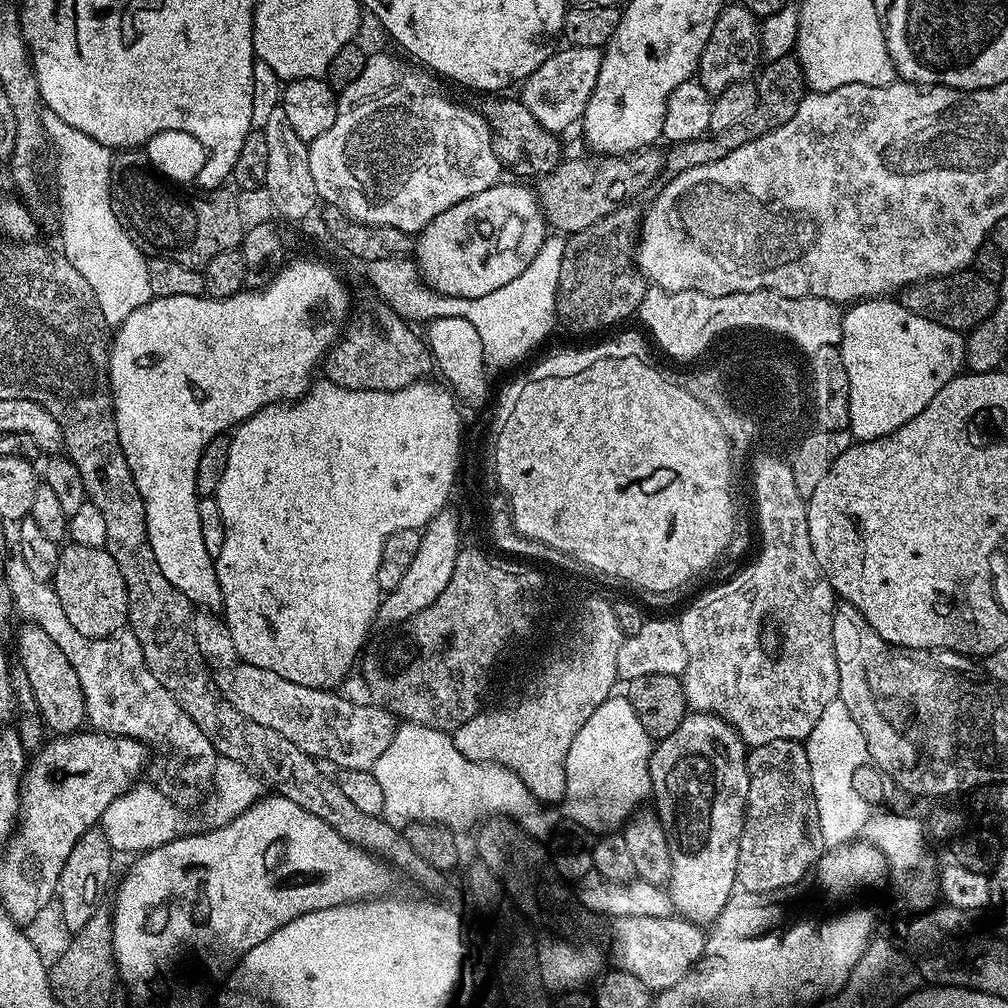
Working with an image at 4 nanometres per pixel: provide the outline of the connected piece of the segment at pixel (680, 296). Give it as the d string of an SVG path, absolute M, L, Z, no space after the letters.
M649 287L638 309L643 331L654 341L655 347L676 360L696 360L719 336L735 328L749 328L752 332L769 332L789 340L804 354L822 350L822 346L839 345L842 308L826 298L813 296L779 296L768 290L739 292L711 296L701 292L682 290L668 292L665 288Z

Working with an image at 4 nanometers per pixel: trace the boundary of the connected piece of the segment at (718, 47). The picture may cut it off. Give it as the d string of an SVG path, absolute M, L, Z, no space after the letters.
M729 3L714 22L714 30L702 50L698 79L707 92L717 94L731 84L747 81L757 71L756 60L760 59L757 17L753 16L752 11L745 8L743 3Z

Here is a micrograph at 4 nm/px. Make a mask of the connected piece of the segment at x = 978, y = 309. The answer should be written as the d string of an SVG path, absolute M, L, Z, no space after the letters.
M965 270L952 272L949 276L939 276L933 280L909 284L899 293L898 299L902 306L906 306L906 310L964 334L979 326L995 310L998 288L986 278L982 278L975 270Z

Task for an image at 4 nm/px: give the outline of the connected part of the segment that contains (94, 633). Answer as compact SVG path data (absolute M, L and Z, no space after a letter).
M65 543L60 549L58 566L50 583L58 594L58 602L62 602L62 611L66 613L66 618L70 618L70 626L74 626L78 634L90 640L101 640L103 636L111 636L127 625L126 582L122 578L122 570L118 570L118 562L114 562L107 547Z

